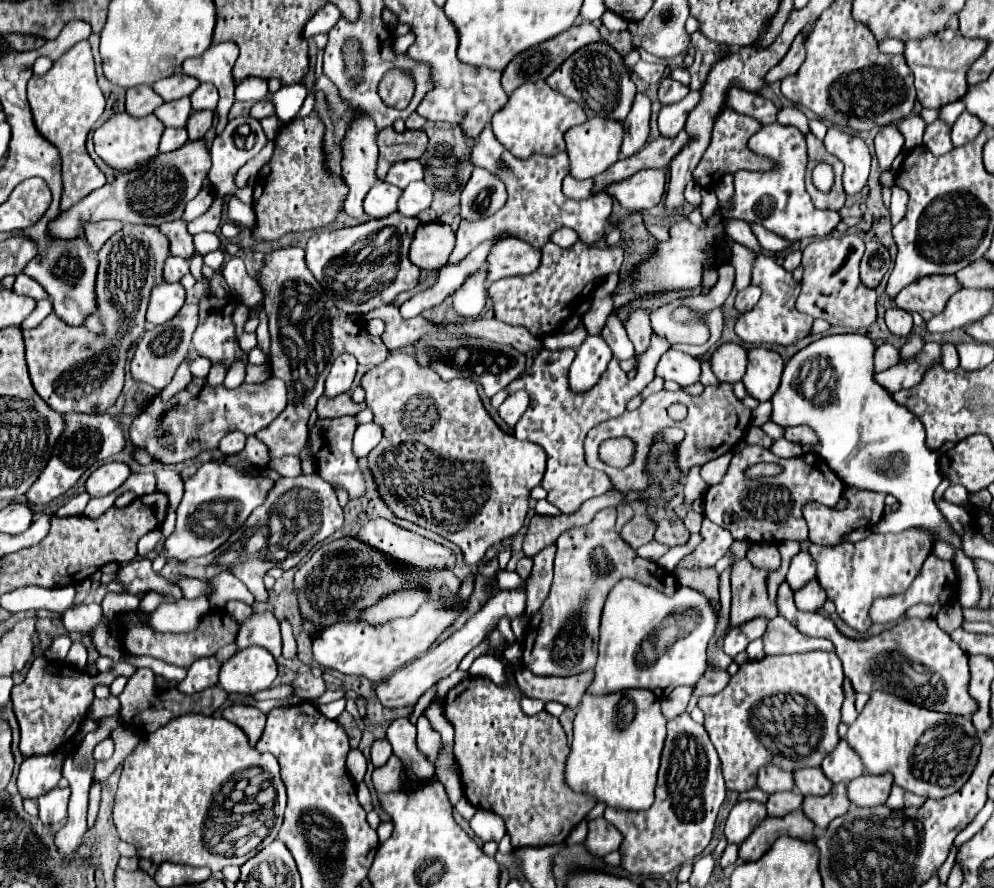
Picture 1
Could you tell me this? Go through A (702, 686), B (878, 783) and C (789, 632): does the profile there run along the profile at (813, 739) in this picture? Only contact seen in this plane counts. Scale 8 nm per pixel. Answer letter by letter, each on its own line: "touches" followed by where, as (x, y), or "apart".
A: touches (718, 691)
B: apart
C: touches (799, 653)

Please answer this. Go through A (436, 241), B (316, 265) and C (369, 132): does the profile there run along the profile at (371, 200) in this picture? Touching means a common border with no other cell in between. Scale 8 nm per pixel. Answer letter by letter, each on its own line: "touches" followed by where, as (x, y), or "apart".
A: apart
B: touches (380, 217)
C: touches (366, 195)

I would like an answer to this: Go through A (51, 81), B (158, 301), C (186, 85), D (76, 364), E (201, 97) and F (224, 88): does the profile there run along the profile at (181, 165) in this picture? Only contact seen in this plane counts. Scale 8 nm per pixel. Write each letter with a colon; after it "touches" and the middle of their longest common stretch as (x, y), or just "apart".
A: touches (84, 197)
B: apart
C: apart
D: touches (140, 224)
E: apart
F: apart

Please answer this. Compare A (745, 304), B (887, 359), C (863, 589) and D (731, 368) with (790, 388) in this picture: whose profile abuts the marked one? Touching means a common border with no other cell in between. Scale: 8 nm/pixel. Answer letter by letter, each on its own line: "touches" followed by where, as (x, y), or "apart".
A: apart
B: touches (873, 360)
C: touches (907, 530)
D: apart

